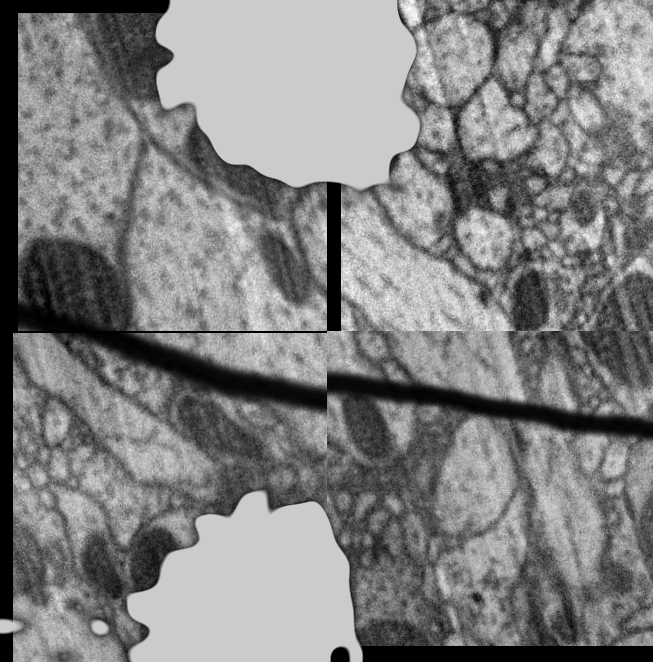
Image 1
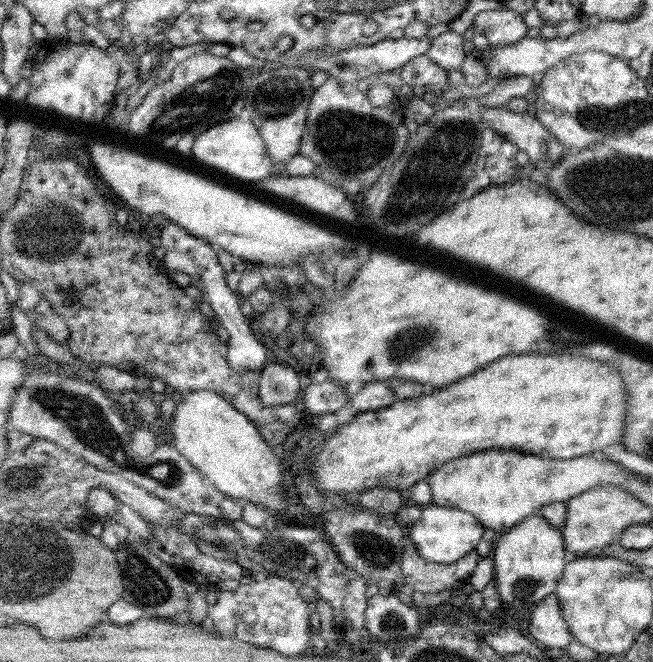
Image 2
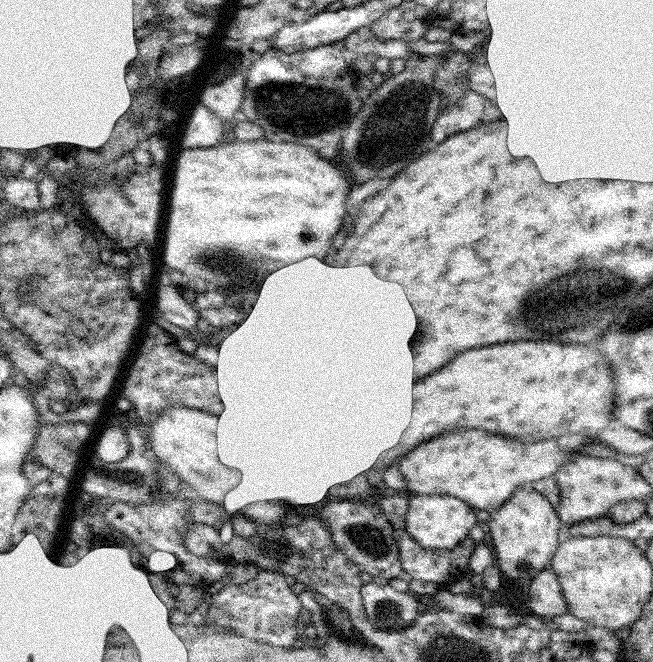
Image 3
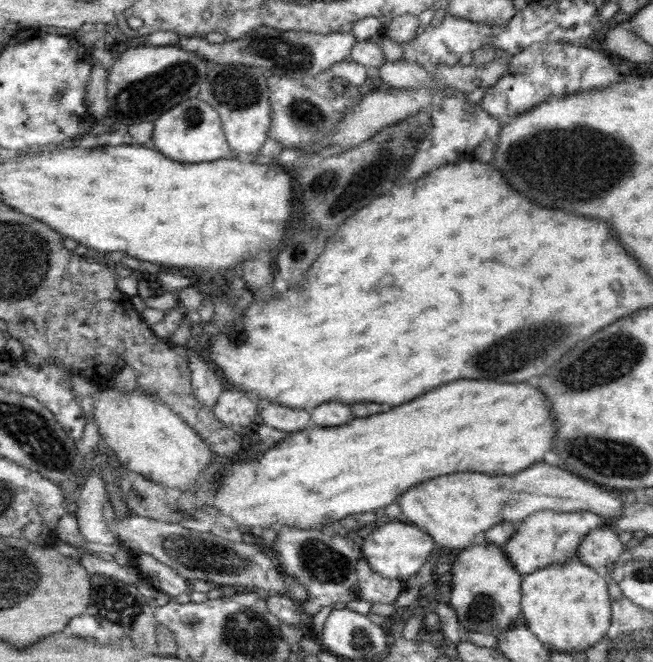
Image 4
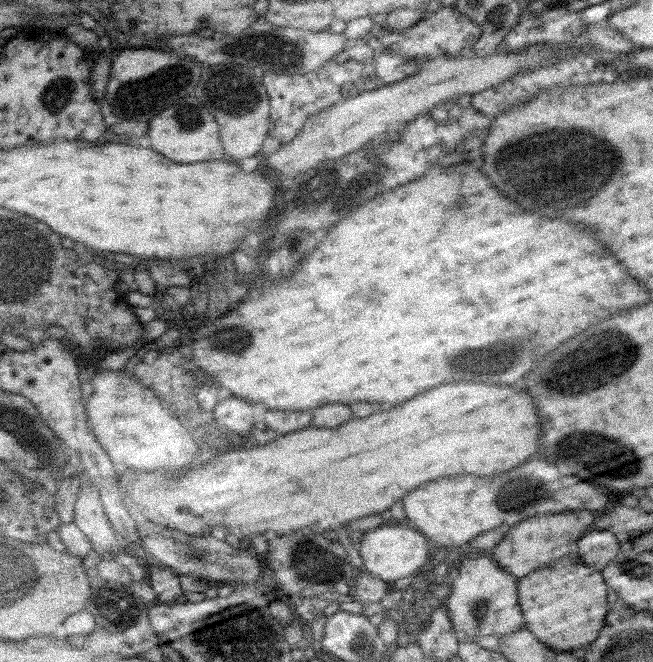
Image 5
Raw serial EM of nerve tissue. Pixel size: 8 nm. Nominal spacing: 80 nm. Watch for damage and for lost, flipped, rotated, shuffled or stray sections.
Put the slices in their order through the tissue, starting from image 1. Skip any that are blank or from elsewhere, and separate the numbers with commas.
1, 5, 4, 2, 3

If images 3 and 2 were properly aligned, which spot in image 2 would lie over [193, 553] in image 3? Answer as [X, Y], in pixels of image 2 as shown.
[210, 550]

